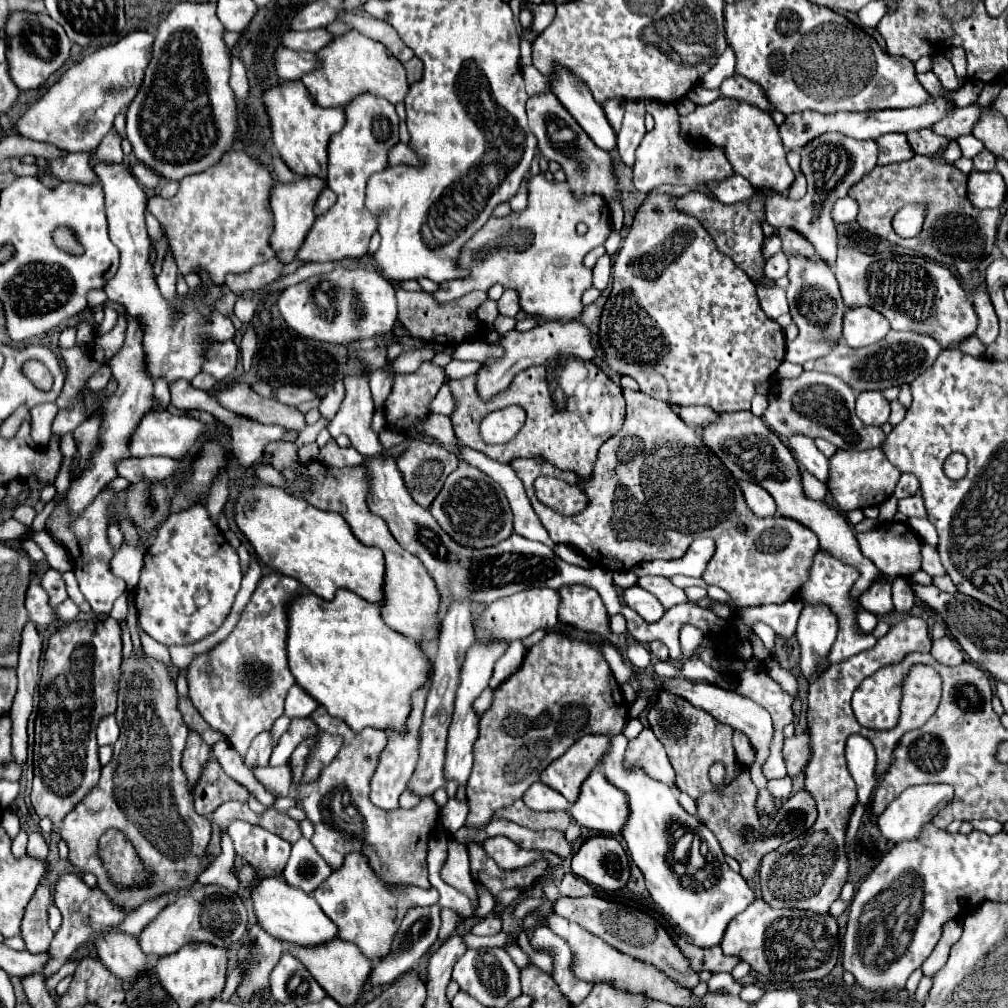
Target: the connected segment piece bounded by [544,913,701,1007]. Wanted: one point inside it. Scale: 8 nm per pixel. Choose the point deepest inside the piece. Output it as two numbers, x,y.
594,960

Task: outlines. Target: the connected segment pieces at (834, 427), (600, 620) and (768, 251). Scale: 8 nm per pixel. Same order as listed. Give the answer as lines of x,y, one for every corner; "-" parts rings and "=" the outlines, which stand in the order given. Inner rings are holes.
803,371
795,379
773,381
767,393
767,401
769,405
763,413
763,419
779,437
791,435
807,435
811,439
823,437
845,451
873,449
879,447
885,439
881,427
865,425
855,415
855,391
835,375
827,375
821,371
=
573,585
573,587
563,587
559,589
561,593
561,605
559,605
559,621
585,631
585,633
595,633
607,643
616,645
618,648
625,646
627,634
611,634
609,628
609,613
599,597
597,591
583,587
583,585
=
775,233
775,235
771,235
771,237
765,237
765,241
763,241
763,247
761,247
761,255
763,255
763,259
767,261
767,259
771,259
773,255
777,255
777,253
781,253
783,249
781,249
781,239
779,239
779,235

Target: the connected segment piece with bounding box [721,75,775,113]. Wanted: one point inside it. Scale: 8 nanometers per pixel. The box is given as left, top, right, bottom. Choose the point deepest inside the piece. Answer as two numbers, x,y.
736,87

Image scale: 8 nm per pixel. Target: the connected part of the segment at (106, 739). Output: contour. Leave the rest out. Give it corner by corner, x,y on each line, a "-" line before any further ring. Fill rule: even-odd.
107,715
101,719
97,727
97,743
99,745
113,745
119,737
119,727
115,721
115,715

